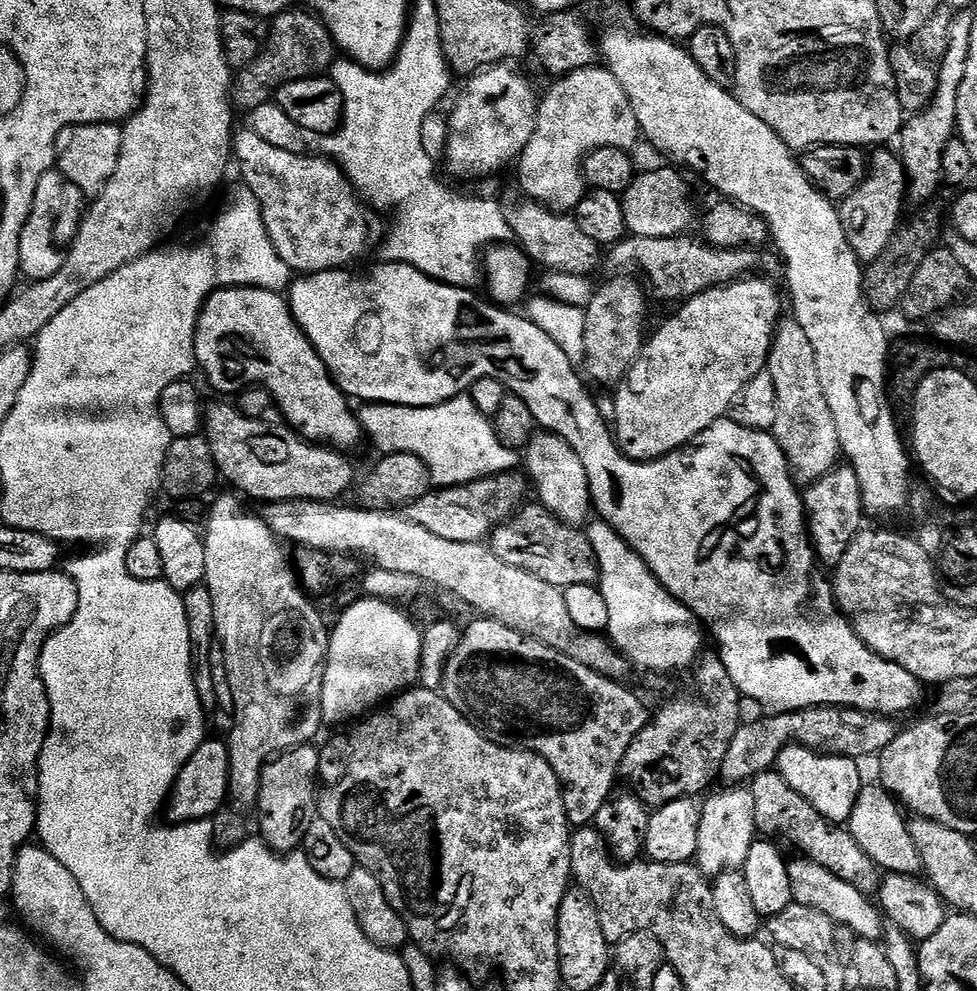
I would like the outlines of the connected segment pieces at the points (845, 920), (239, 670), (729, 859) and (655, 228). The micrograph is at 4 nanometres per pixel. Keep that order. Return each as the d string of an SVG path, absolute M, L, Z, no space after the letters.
M794 858L788 860L788 873L790 874L790 886L792 887L792 899L797 904L812 908L816 912L821 912L826 918L830 918L832 923L841 924L850 930L854 930L854 934L861 940L879 941L882 936L882 916L878 911L877 905L872 904L867 895L858 891L854 886L850 886L850 882L842 882L842 878L834 878L834 874L830 874L830 870L822 870L822 866L818 866L818 862L807 858Z
M231 495L218 497L206 512L208 525L202 528L206 546L203 584L210 590L210 598L214 598L216 638L224 653L227 695L232 696L232 708L236 711L232 733L226 736L230 750L230 796L237 805L252 806L258 798L260 772L265 764L281 752L313 743L322 729L322 682L324 665L328 663L330 628L324 625L319 610L298 587L293 567L289 559L287 562L284 558L281 541L276 539L270 526L266 526L255 511L248 512L239 495Z
M724 786L701 805L695 864L704 876L715 878L723 872L739 871L756 839L754 806L756 799L744 786Z
M652 168L633 179L632 184L622 193L624 217L628 232L642 238L670 238L689 231L692 224L692 192L688 184L672 168Z

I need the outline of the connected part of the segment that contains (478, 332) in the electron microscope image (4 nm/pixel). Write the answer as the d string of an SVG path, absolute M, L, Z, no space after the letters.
M379 262L365 272L356 272L351 276L351 271L337 270L335 272L314 272L301 275L293 279L286 299L292 308L292 316L298 326L306 334L306 338L316 347L316 353L328 367L332 381L341 388L345 396L356 402L375 402L377 404L396 404L402 407L433 407L442 404L457 396L465 395L478 378L498 378L502 386L513 396L522 398L526 406L530 406L530 414L534 414L537 425L545 432L555 432L578 454L582 467L586 469L586 478L590 482L590 494L595 515L604 523L609 524L613 530L623 538L630 547L646 562L648 569L658 578L658 582L678 602L682 602L692 611L693 616L716 639L715 647L720 654L720 661L726 666L734 686L740 691L741 697L749 696L760 702L769 713L794 712L804 708L816 708L824 705L834 707L856 708L858 711L876 713L889 718L899 718L903 712L908 712L920 700L921 681L910 674L910 670L902 670L889 660L883 660L874 654L858 638L852 624L840 614L836 606L836 595L832 592L831 579L818 567L812 542L808 538L806 517L804 515L804 501L801 489L798 487L792 469L788 467L788 459L782 454L778 442L772 437L771 431L756 432L752 428L738 426L730 419L716 420L714 426L702 430L688 444L670 454L660 456L656 460L631 460L629 456L620 451L619 444L609 421L602 418L595 406L593 393L588 390L585 377L578 368L571 364L565 351L546 331L540 330L527 315L519 316L516 310L509 310L504 306L497 306L491 299L475 296L472 288L455 288L443 284L441 280L430 278L422 274L409 264L395 262Z

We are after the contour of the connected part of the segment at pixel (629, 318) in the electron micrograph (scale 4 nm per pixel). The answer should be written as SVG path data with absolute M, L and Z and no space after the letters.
M622 280L618 285L608 282L593 291L591 302L584 309L584 370L590 380L592 378L598 382L597 385L617 385L640 355L646 336L645 302L641 292L632 287L628 280Z

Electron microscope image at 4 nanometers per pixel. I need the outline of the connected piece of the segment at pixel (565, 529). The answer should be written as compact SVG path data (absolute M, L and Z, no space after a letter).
M539 502L525 503L505 524L492 529L490 547L502 562L510 562L510 566L518 566L518 570L526 570L526 574L534 574L534 578L561 590L579 584L595 585L600 574L587 535L579 527L563 524Z

